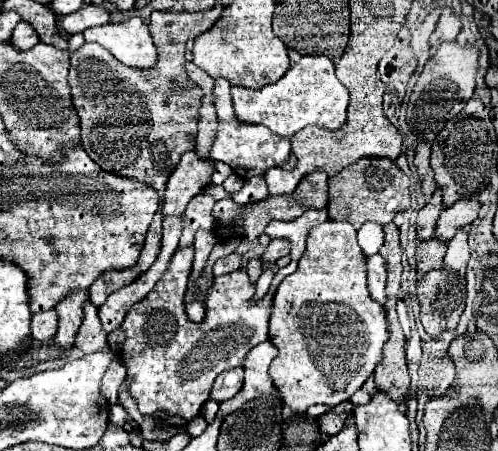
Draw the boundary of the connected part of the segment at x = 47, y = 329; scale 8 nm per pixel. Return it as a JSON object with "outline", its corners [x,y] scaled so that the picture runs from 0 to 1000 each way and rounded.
{"outline":[[[102,683],[94,692],[74,692],[66,696],[66,710],[62,710],[62,736],[66,736],[66,749],[78,754],[78,758],[98,758],[110,736],[114,736],[114,723],[118,723],[118,701],[114,692]]]}

